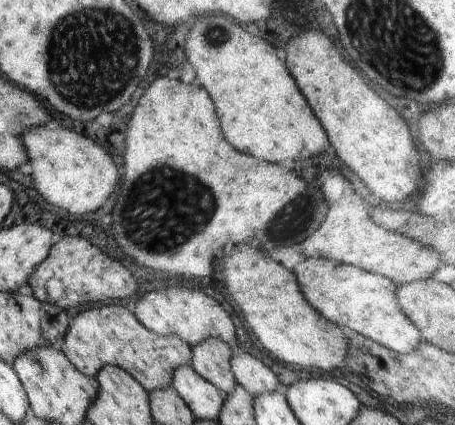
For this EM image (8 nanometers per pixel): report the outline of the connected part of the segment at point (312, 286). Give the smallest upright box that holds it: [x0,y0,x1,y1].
[293,259,421,353]

